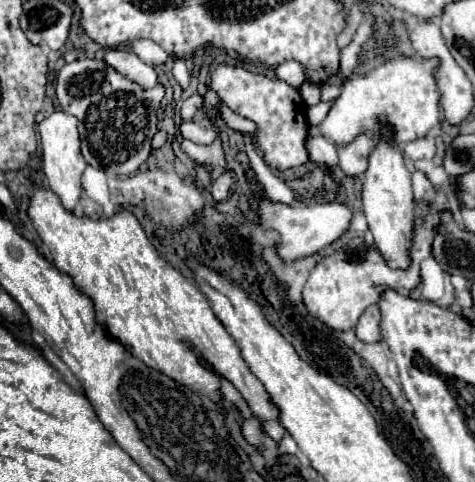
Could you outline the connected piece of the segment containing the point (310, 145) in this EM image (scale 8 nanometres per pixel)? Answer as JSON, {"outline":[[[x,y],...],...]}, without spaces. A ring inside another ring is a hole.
{"outline":[[[315,136],[307,140],[307,152],[309,158],[315,164],[325,164],[329,170],[339,166],[339,156],[337,156],[337,148],[325,138],[325,136]]]}

